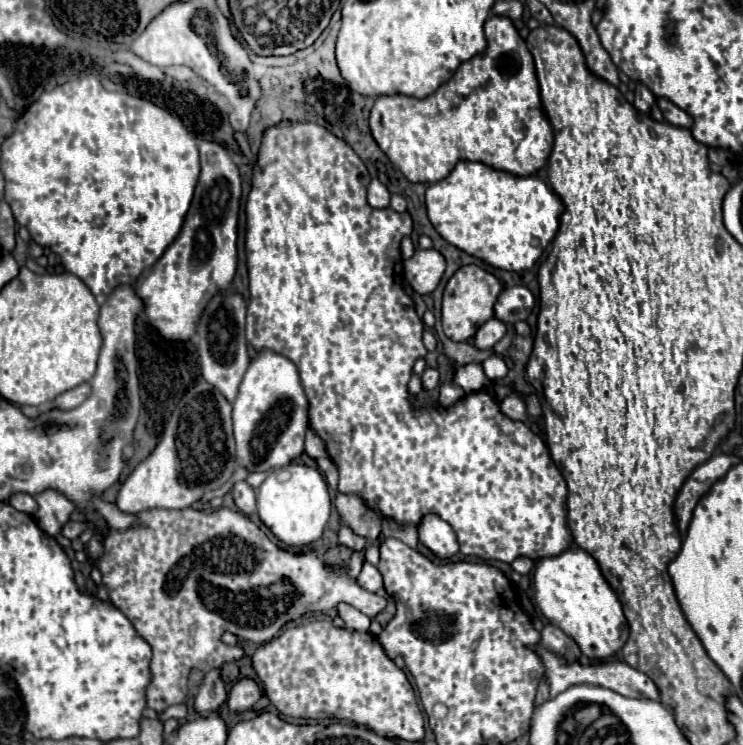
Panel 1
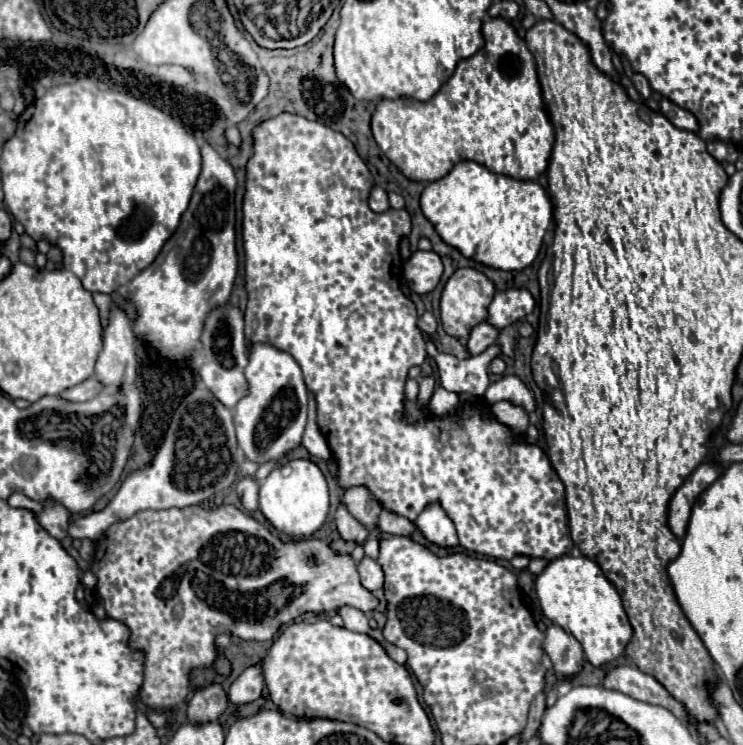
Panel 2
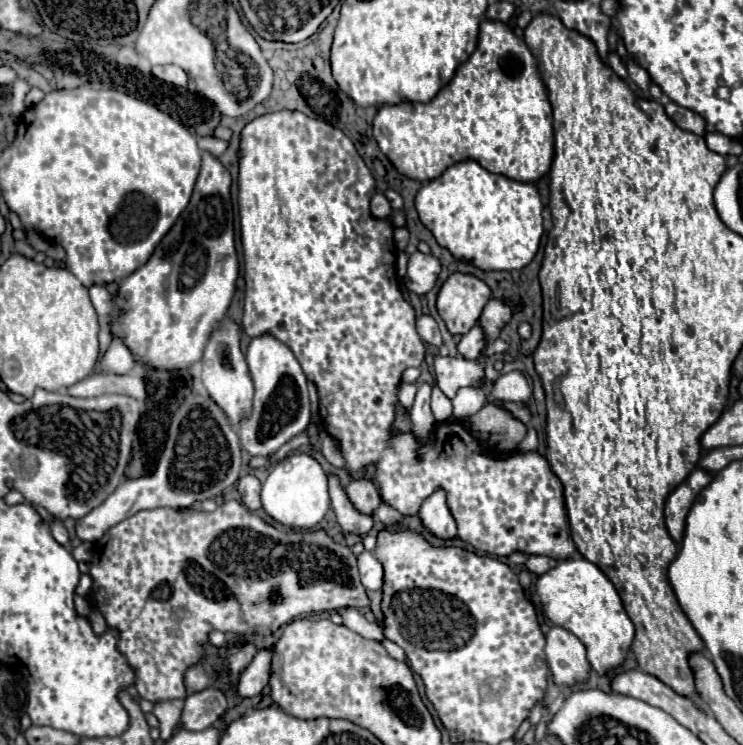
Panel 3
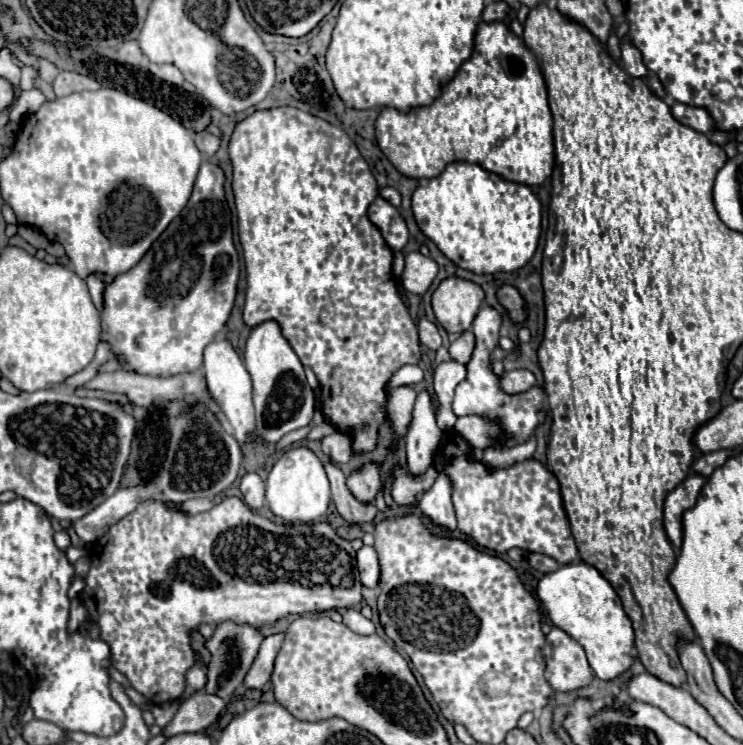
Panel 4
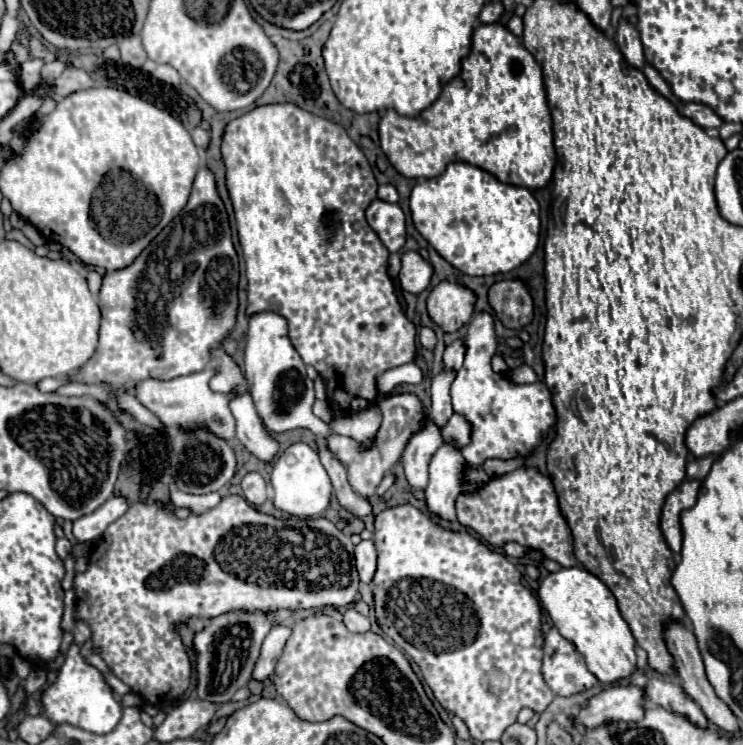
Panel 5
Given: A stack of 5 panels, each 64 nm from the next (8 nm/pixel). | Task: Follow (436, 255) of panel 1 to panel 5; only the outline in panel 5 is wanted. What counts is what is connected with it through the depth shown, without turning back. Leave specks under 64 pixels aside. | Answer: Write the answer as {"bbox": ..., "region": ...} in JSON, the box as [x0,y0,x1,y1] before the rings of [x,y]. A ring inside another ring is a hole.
{"bbox":[398,252,432,294],"region":[[[404,252],[402,254],[402,268],[398,274],[400,280],[400,288],[412,294],[420,294],[432,276],[432,266],[430,262],[422,260],[422,256],[418,252]]]}

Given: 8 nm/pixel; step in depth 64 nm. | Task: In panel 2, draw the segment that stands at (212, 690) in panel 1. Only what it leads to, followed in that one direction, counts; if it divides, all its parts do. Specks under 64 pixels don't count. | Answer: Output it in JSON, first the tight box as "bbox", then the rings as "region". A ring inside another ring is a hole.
{"bbox":[186,684,228,724],"region":[[[210,684],[194,692],[194,696],[188,702],[186,718],[192,724],[216,722],[218,716],[226,710],[226,706],[228,706],[228,696],[224,688],[220,684]]]}

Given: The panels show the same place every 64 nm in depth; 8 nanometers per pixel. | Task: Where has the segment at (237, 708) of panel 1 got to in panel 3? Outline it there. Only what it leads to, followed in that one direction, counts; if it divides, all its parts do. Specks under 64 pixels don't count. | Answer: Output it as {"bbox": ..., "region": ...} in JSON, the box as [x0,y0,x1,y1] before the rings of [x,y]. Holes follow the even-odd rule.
{"bbox":[234,648,272,698],"region":[[[264,648],[254,656],[254,660],[242,672],[242,676],[234,688],[238,696],[248,698],[248,696],[256,696],[262,692],[262,688],[270,680],[270,660],[272,660],[272,648]]]}

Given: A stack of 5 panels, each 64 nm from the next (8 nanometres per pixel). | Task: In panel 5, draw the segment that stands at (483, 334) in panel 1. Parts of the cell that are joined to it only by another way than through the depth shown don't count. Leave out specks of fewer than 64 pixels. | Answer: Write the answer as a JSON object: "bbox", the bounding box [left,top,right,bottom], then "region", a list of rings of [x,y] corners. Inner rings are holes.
{"bbox":[442,340,464,370],"region":[[[456,340],[444,350],[444,356],[442,356],[444,370],[458,370],[462,360],[464,360],[464,346],[460,346],[460,340]]]}

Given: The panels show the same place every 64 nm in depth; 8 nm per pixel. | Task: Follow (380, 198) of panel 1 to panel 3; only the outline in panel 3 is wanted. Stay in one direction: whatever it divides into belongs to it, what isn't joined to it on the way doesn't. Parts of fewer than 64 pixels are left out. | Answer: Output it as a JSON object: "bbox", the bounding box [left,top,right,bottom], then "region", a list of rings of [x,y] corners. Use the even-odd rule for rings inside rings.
{"bbox":[370,192,392,220],"region":[[[376,192],[372,202],[370,202],[370,212],[374,218],[380,218],[380,220],[386,220],[392,216],[392,208],[390,208],[390,202],[384,198],[382,192]]]}

